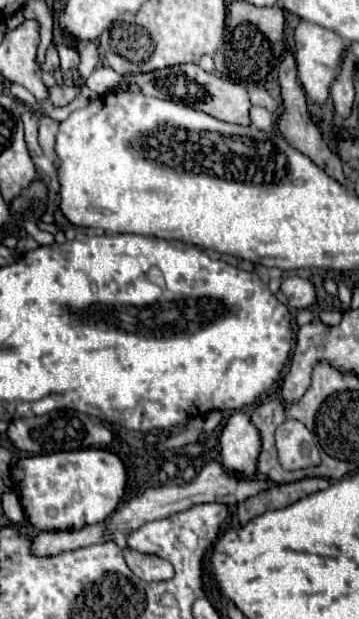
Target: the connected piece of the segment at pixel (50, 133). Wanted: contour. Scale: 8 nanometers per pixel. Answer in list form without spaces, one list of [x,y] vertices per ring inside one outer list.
[[[41,115],[39,117],[39,145],[43,147],[45,155],[57,165],[57,157],[53,153],[53,145],[55,145],[55,135],[57,135],[57,129],[59,129],[59,121],[47,117],[47,115]]]

